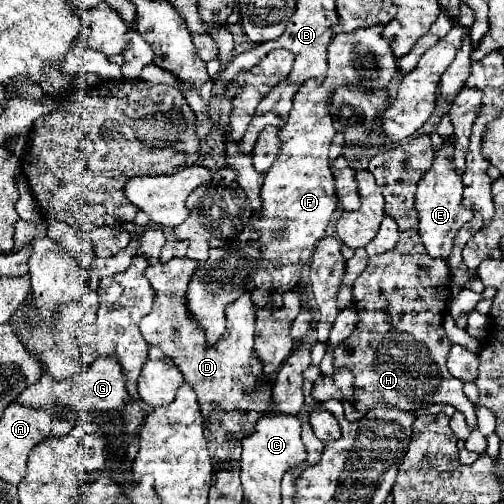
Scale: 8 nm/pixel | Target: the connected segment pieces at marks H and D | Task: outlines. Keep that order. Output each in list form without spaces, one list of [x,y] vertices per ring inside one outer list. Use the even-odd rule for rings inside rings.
[[[420,134],[416,138],[410,138],[408,142],[402,142],[394,148],[388,148],[386,152],[376,154],[368,164],[368,170],[374,174],[378,186],[384,190],[385,214],[394,216],[398,222],[400,237],[394,250],[369,258],[366,270],[356,278],[352,286],[358,324],[356,330],[350,334],[350,338],[346,338],[342,344],[336,346],[334,370],[346,368],[354,374],[354,402],[352,402],[354,410],[370,410],[378,404],[392,404],[402,410],[420,410],[434,402],[444,402],[460,410],[466,416],[468,426],[474,428],[476,406],[464,396],[462,380],[454,378],[446,368],[446,356],[450,352],[452,342],[446,338],[446,332],[442,328],[442,318],[448,312],[448,288],[452,282],[450,268],[446,266],[446,262],[438,264],[440,262],[438,258],[436,262],[432,262],[432,258],[426,254],[426,248],[418,238],[418,212],[415,204],[410,200],[410,196],[414,198],[416,182],[430,168],[432,156],[434,156],[434,148],[430,144],[430,136]]]
[[[172,258],[166,264],[156,264],[146,268],[146,278],[154,286],[156,298],[152,312],[142,318],[140,332],[148,344],[160,346],[176,366],[182,370],[184,380],[194,386],[198,394],[200,412],[204,416],[204,434],[208,440],[210,458],[218,458],[222,464],[240,458],[242,438],[254,432],[256,422],[270,412],[272,382],[258,380],[264,370],[254,354],[254,326],[256,326],[256,306],[250,296],[238,298],[234,304],[226,306],[226,332],[216,344],[206,342],[206,334],[200,322],[190,314],[186,306],[186,290],[190,278],[194,276],[198,262],[192,258]]]

